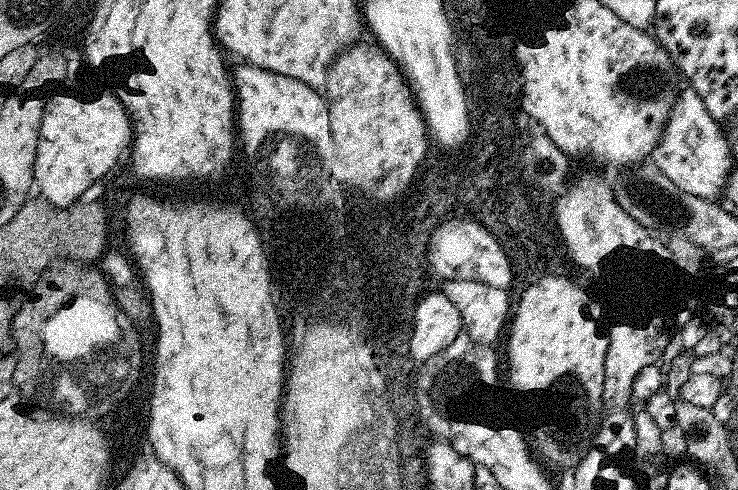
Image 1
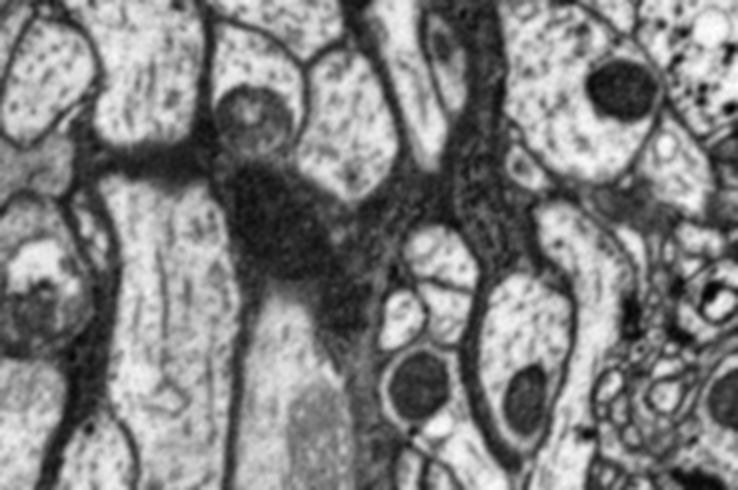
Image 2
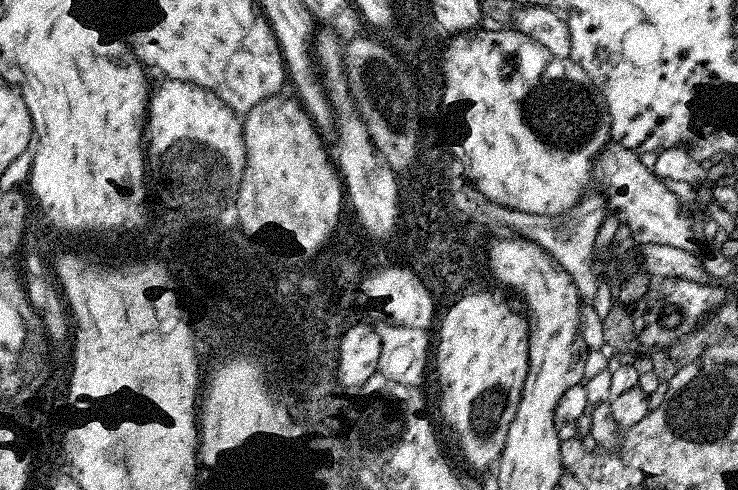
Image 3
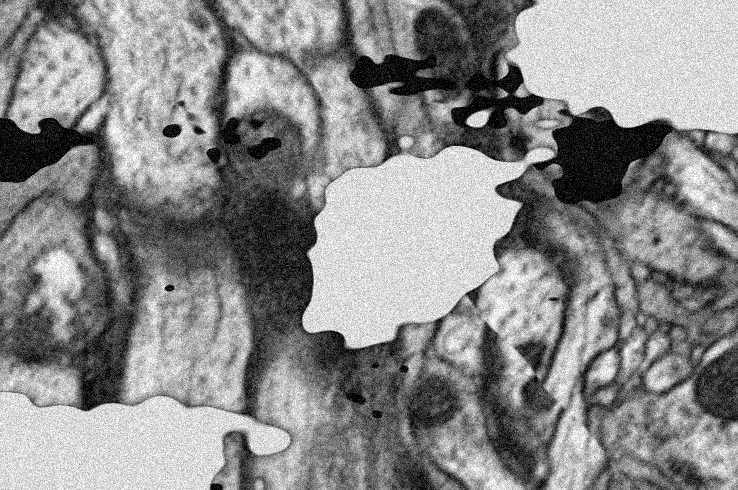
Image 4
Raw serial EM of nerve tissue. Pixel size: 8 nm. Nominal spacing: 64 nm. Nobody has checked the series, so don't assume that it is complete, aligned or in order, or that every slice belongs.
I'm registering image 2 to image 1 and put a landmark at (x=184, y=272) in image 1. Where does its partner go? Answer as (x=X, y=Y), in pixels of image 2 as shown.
(x=144, y=219)

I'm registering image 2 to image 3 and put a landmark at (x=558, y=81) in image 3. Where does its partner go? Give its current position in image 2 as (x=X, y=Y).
(x=624, y=60)

